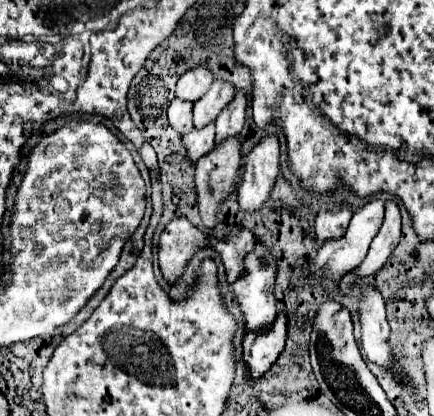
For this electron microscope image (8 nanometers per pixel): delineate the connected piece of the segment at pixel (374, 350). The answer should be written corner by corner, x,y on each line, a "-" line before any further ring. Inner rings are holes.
365,286
361,294
361,328
363,328
363,352
369,362
379,368
391,370
395,366
395,356
389,348
389,324
385,316
385,302
381,294

